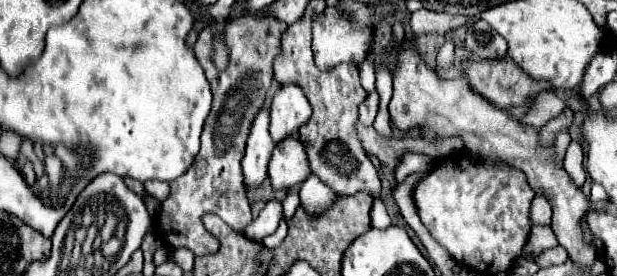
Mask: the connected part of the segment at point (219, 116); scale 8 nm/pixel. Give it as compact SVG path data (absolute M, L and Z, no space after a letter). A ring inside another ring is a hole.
M271 17L231 19L225 25L225 43L231 53L225 71L215 69L211 61L213 35L209 29L199 33L193 51L211 85L213 107L201 133L199 155L187 173L183 173L177 181L171 181L171 195L161 203L161 211L155 217L155 229L159 229L157 235L167 247L187 247L195 255L213 255L219 249L219 241L203 227L201 217L205 213L219 215L237 233L243 233L243 229L251 223L251 207L245 195L241 173L241 157L245 153L249 125L263 107L265 93L273 81L273 59L281 49L281 37L285 29L285 23L273 21Z

